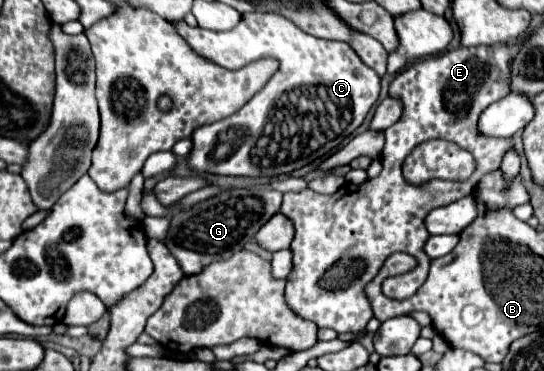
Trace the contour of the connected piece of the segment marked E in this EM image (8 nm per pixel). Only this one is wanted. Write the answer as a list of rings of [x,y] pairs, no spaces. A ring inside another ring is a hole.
[[[507,44],[497,46],[473,46],[473,48],[455,48],[449,52],[439,54],[437,58],[427,58],[415,62],[411,68],[397,74],[397,78],[389,86],[389,96],[399,98],[403,102],[403,116],[399,122],[395,122],[391,128],[385,130],[385,148],[381,154],[383,170],[377,178],[371,178],[363,182],[361,186],[345,184],[341,190],[337,190],[333,196],[317,194],[309,188],[301,192],[287,192],[283,196],[281,214],[287,216],[295,226],[295,238],[291,242],[291,254],[293,254],[293,268],[287,276],[287,288],[285,288],[285,300],[289,308],[305,318],[317,324],[317,328],[333,328],[335,332],[361,332],[365,330],[367,322],[373,318],[371,304],[365,296],[365,284],[369,284],[377,272],[381,270],[383,262],[393,252],[407,252],[413,254],[419,262],[415,268],[419,274],[419,286],[425,282],[425,276],[429,272],[431,258],[425,254],[425,242],[429,240],[429,232],[425,228],[425,216],[439,206],[447,206],[455,202],[457,198],[469,196],[475,188],[475,184],[485,176],[487,172],[499,170],[501,160],[509,148],[513,148],[511,140],[505,138],[485,138],[481,132],[477,132],[477,120],[481,112],[507,96],[511,92],[509,86],[509,72],[511,72],[511,60],[513,52]],[[441,138],[459,144],[461,148],[467,148],[467,152],[475,158],[475,172],[466,181],[453,181],[433,179],[425,184],[409,184],[401,174],[401,164],[405,156],[421,142]]]

